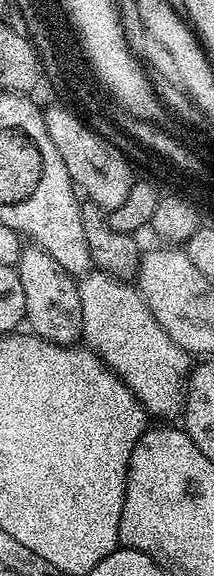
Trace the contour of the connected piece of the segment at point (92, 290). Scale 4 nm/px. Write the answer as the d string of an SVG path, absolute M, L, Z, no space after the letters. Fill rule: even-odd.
M91 271L81 278L78 290L80 311L84 315L82 335L85 344L134 392L151 418L179 416L185 406L191 354L156 323L141 292L129 280Z

